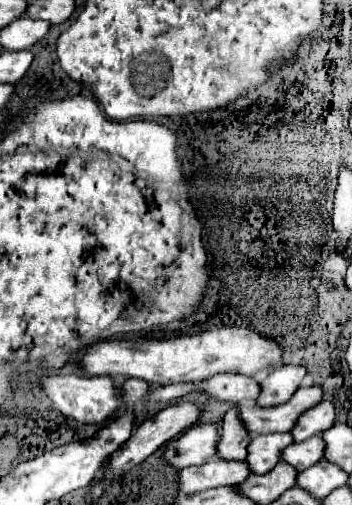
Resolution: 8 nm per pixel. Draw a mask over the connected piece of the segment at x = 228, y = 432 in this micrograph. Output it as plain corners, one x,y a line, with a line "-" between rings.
230,408
224,416
222,442
218,444
218,456
226,460
244,460
246,442
250,442
250,436
246,434
246,428
242,428
242,420
238,418
238,408

